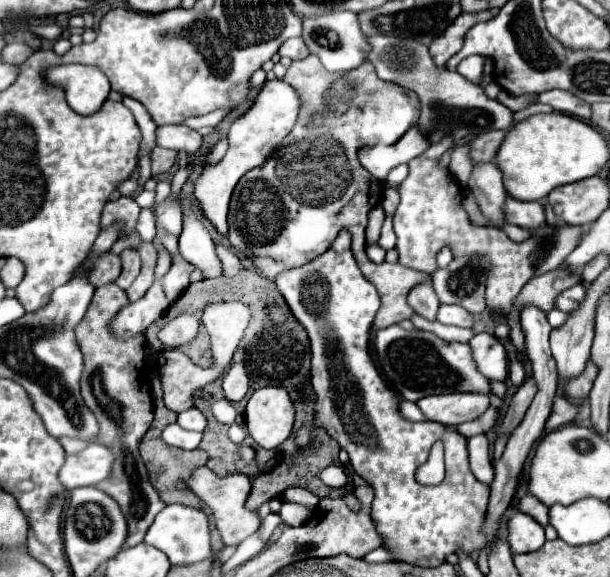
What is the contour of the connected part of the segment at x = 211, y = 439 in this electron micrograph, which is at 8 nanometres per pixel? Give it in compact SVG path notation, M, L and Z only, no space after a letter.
M208 413L208 427L204 429L204 439L200 443L200 449L204 449L208 453L208 467L218 473L224 475L226 473L236 473L238 471L238 445L230 443L228 437L228 425L218 423L210 413Z

